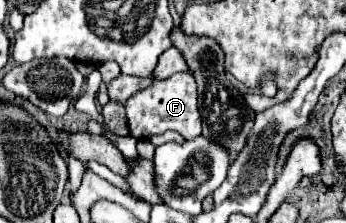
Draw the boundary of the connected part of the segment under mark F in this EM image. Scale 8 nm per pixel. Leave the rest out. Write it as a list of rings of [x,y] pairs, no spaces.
[[[178,72],[162,82],[152,82],[148,88],[134,94],[126,104],[128,128],[130,136],[136,140],[146,140],[154,134],[162,134],[166,130],[178,130],[186,140],[194,140],[200,136],[198,124],[198,102],[196,102],[196,80],[190,72]]]

